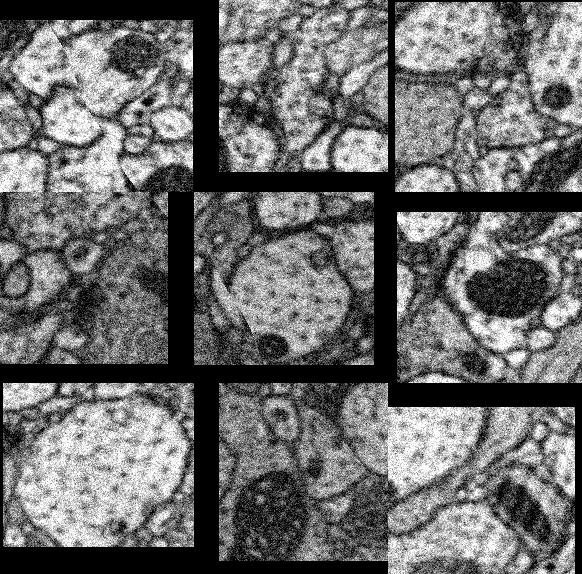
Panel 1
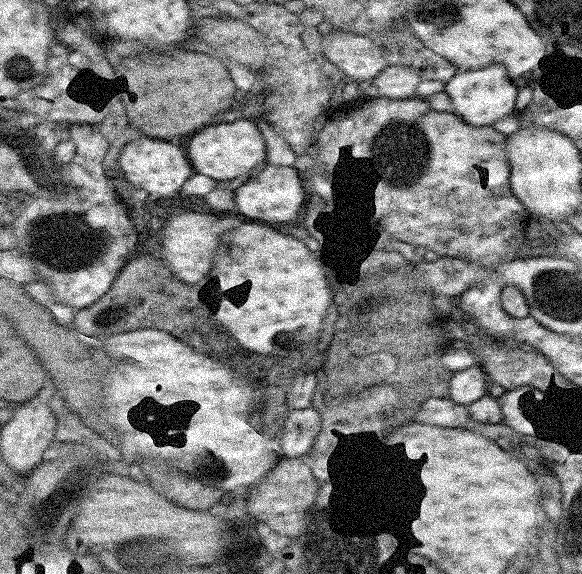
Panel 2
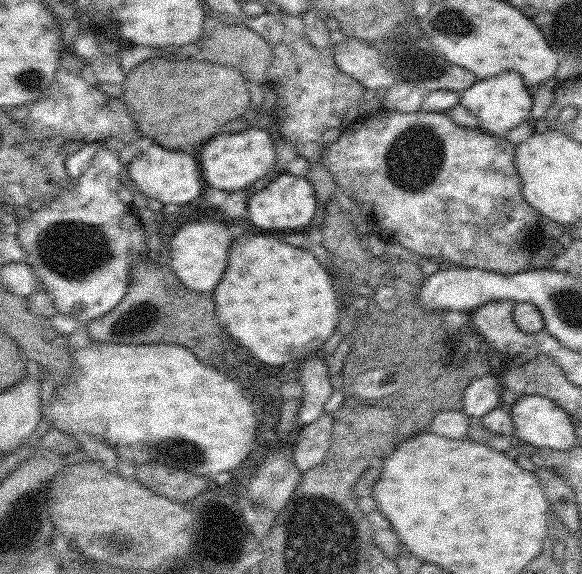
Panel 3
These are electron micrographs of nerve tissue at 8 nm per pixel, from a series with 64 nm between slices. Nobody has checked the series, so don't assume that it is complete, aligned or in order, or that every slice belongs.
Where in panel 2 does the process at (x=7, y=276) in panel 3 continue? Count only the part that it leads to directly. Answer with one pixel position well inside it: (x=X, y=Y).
(x=11, y=262)

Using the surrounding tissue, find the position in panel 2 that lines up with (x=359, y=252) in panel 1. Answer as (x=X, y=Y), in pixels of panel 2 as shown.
(x=200, y=245)

